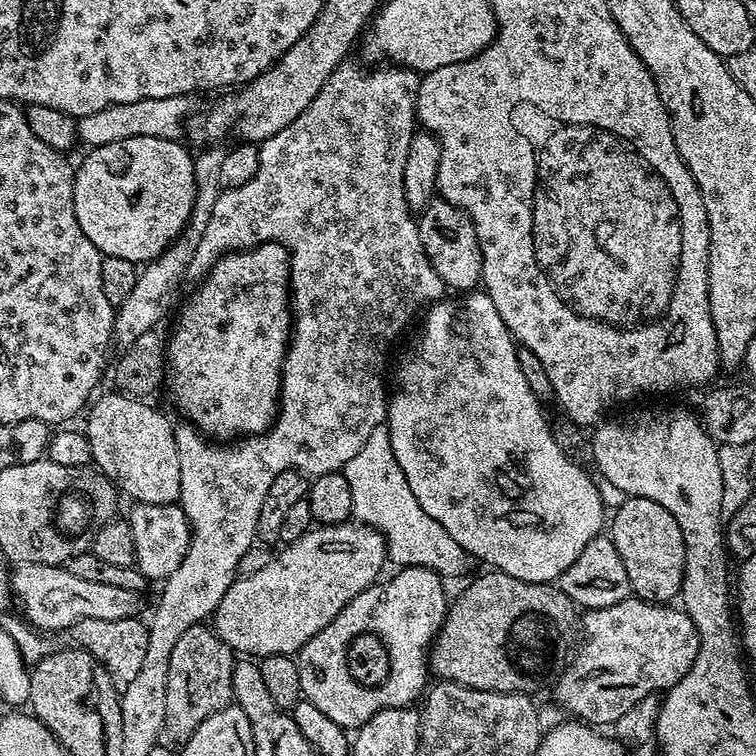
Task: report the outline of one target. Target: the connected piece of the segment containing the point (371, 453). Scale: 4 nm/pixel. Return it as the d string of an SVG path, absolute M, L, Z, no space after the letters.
M381 426L366 438L362 450L346 462L342 469L346 482L350 482L352 515L359 523L367 524L384 535L388 546L387 559L396 566L432 568L441 577L458 576L465 572L470 558L438 522L418 506L418 498L410 491L406 474L398 466L398 458L390 450L390 434Z

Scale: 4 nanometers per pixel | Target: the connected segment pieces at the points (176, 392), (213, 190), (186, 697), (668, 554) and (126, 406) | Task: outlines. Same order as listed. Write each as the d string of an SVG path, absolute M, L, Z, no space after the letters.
M280 242L258 244L220 257L188 296L166 340L166 390L183 419L205 436L232 442L267 432L280 406L280 377L292 335L292 264Z
M206 146L202 152L196 152L192 165L196 182L196 197L189 212L189 218L183 231L160 256L149 260L137 271L134 290L126 294L126 298L116 308L116 321L112 331L115 343L127 346L134 343L142 334L153 331L156 323L164 316L164 311L172 304L180 283L188 276L188 267L194 258L194 250L198 250L198 242L202 242L202 234L206 234L206 222L210 222L210 213L214 211L214 202L218 202L220 193L220 175L222 174L222 158L225 149L220 146Z
M203 623L195 624L178 638L174 650L170 650L170 674L166 674L164 732L169 741L189 740L210 714L233 703L232 671L236 662L233 648L219 640L213 629Z
M629 496L621 499L616 513L610 516L610 535L618 554L622 554L622 562L626 566L626 578L630 578L631 595L651 604L668 604L680 595L686 550L682 530L678 530L678 522L674 522L674 514L670 510L662 510L658 502L650 502L650 498Z
M117 390L109 391L105 396L97 395L86 412L86 435L92 451L92 464L113 481L123 495L125 492L129 501L138 504L177 503L182 477L178 471L173 421L168 421L147 399L124 396Z

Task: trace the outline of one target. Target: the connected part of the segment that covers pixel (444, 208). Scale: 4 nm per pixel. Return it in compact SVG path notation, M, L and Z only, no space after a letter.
M433 198L429 200L427 208L419 213L418 223L426 254L434 270L442 278L445 289L457 288L457 293L460 294L473 291L483 281L484 271L478 234L468 213L448 200Z

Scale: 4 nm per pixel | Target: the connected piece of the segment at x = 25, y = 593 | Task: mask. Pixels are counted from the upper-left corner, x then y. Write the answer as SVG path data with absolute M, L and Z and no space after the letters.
M26 562L17 564L11 569L12 594L15 603L20 604L24 616L36 628L44 632L56 632L59 628L71 629L72 625L82 618L130 618L139 613L141 593L122 590L122 586L110 586L106 582L85 582L83 578L77 578L75 574L68 571L67 567L55 564L35 564Z

